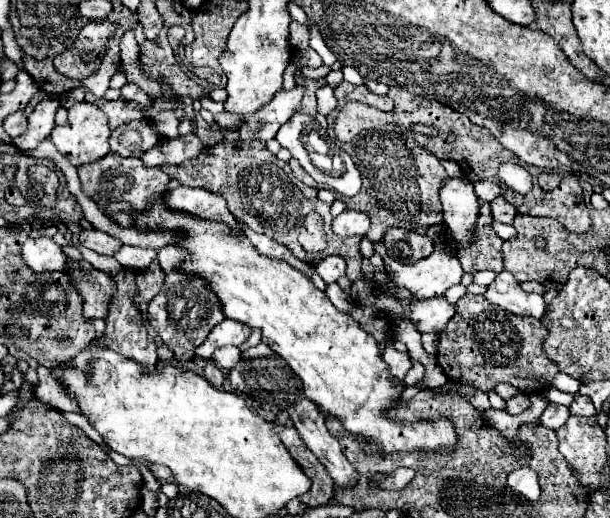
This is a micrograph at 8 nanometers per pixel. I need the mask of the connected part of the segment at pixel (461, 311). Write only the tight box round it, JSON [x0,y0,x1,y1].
[436,294,558,392]

